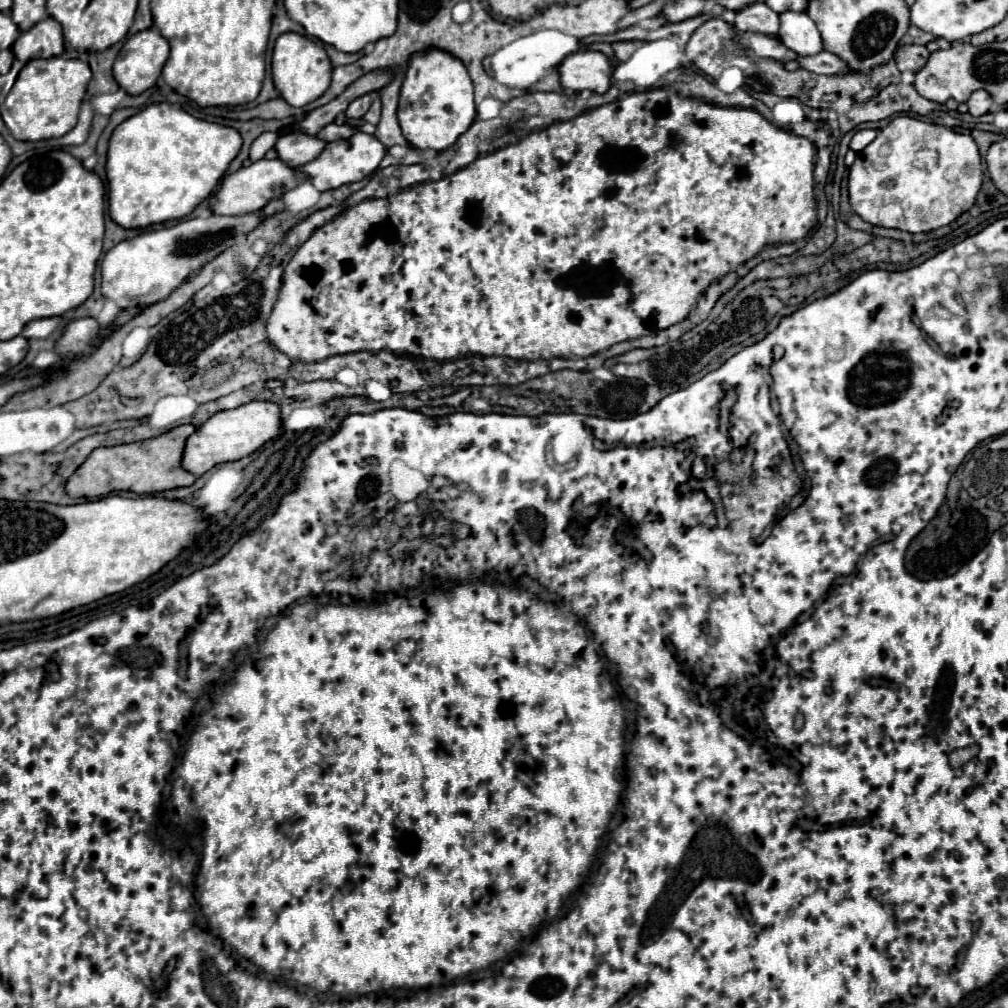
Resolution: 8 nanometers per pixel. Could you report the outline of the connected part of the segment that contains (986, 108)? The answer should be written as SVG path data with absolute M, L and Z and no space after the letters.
M977 90L977 92L971 94L967 106L969 106L971 116L983 116L983 114L993 110L993 100L985 90Z

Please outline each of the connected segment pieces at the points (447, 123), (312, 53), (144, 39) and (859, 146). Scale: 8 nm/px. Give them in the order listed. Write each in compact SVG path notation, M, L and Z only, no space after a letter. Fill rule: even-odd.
M441 50L415 54L409 62L407 76L401 86L397 116L403 136L413 148L433 148L437 152L451 148L457 138L469 130L477 116L473 104L473 82L463 62L457 62L457 58Z
M285 32L277 38L273 48L273 62L271 62L273 82L275 88L279 90L279 96L291 106L305 106L317 100L331 84L331 70L333 66L325 48L315 40L295 32Z
M149 28L149 30L141 30L141 32L133 34L123 44L123 48L117 54L117 60L113 64L113 76L115 76L117 84L131 96L143 94L151 86L155 86L155 82L161 76L161 70L169 58L169 52L171 52L169 42L157 32L157 28Z
M859 130L859 132L853 136L849 148L855 150L855 152L861 152L865 146L869 146L869 144L875 140L875 136L877 136L875 130Z

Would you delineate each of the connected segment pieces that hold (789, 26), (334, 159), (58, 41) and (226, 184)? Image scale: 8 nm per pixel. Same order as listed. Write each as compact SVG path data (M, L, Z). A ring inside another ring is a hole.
M783 12L779 14L779 40L801 56L817 54L823 50L821 34L815 22L805 12Z
M357 132L355 136L347 138L347 140L337 140L337 142L329 142L329 146L325 148L325 152L321 154L321 158L301 166L301 170L309 170L309 174L313 174L313 186L317 190L329 190L329 188L339 188L343 184L351 184L351 182L359 182L365 176L373 174L383 156L387 154L387 148L371 134L365 132Z
M45 18L37 22L31 30L21 32L13 44L13 54L21 62L29 62L35 58L51 58L63 54L63 34L61 24L53 18Z
M275 158L275 160L259 160L249 164L247 168L239 168L233 174L227 174L221 182L219 192L211 198L211 212L213 214L223 214L223 216L237 216L237 214L247 214L253 210L259 210L263 206L267 206L271 200L283 196L287 190L293 190L295 186L307 182L309 176L305 172L299 172L297 168L289 166L287 162Z

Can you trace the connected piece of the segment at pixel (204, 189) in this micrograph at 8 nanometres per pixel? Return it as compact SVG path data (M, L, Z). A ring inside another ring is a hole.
M151 104L139 114L121 122L107 152L107 180L109 180L109 214L123 228L145 228L167 220L181 220L189 216L219 186L229 164L241 150L241 134L235 128L217 122L199 120L175 104Z

